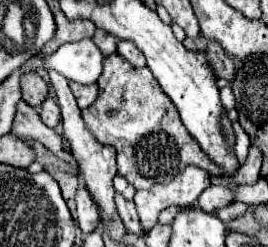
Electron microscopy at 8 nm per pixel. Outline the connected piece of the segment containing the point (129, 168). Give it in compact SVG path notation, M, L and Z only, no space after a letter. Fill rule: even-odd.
M116 53L108 55L104 59L104 71L102 71L102 77L98 79L98 87L100 87L100 95L94 101L94 107L90 105L88 109L82 111L82 119L84 119L86 127L90 129L90 133L98 139L98 143L108 143L108 145L116 147L118 173L122 173L122 177L128 183L132 183L136 189L150 189L156 183L168 183L180 171L184 171L184 167L188 167L188 165L202 167L210 175L222 173L220 167L202 153L202 149L198 147L198 141L186 131L170 97L164 95L164 91L158 87L158 81L154 81L152 73L146 67L130 67L130 63L126 63L126 59L122 59L122 55L116 55ZM122 97L126 99L124 105L120 103Z

